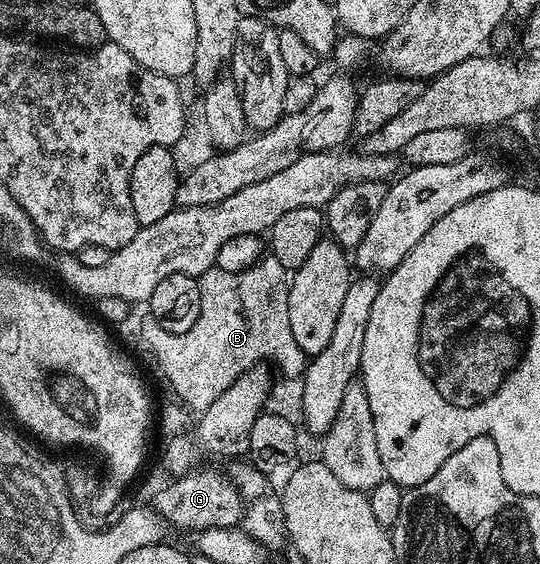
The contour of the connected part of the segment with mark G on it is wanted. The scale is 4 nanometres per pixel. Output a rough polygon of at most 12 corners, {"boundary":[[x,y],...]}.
{"boundary":[[216,471],[173,478],[152,508],[171,528],[241,524],[239,491]]}

